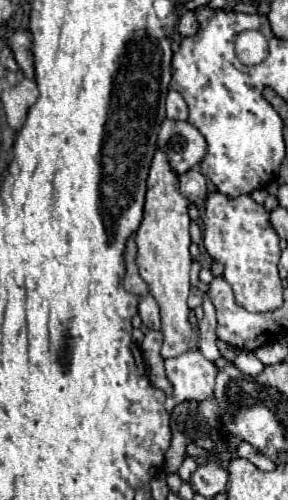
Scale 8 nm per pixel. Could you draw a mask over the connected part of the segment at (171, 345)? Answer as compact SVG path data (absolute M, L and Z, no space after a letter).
M156 150L150 176L148 176L148 192L144 204L144 220L136 232L138 246L138 268L142 280L148 284L150 294L156 298L162 316L162 354L164 356L180 356L192 350L198 342L198 332L190 324L188 314L190 308L186 304L190 294L190 216L188 216L188 200L178 190L178 176L172 172L168 158L164 152Z

